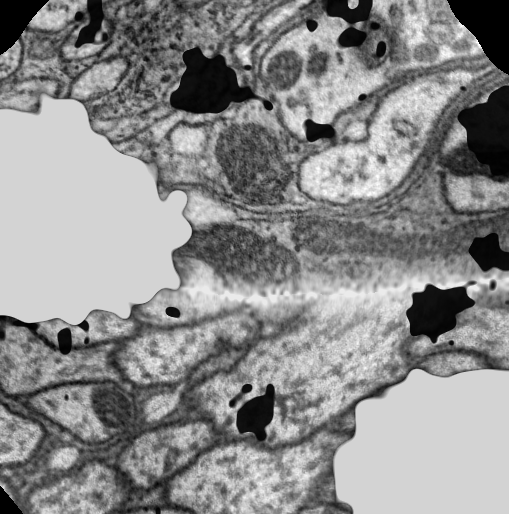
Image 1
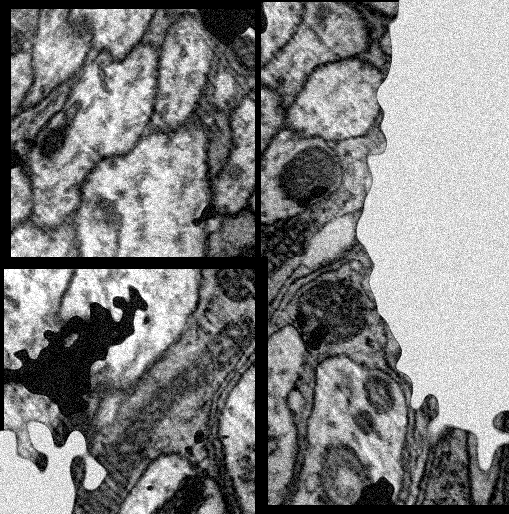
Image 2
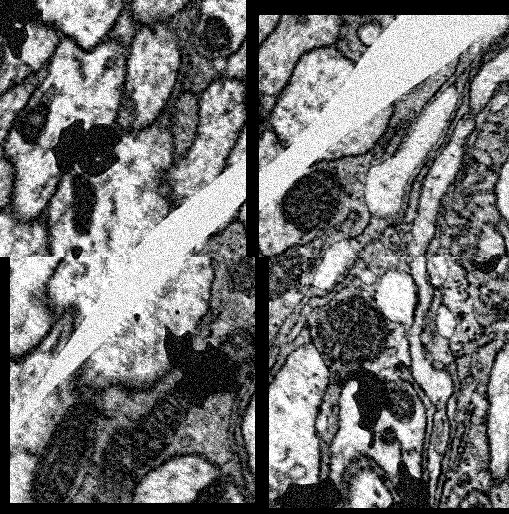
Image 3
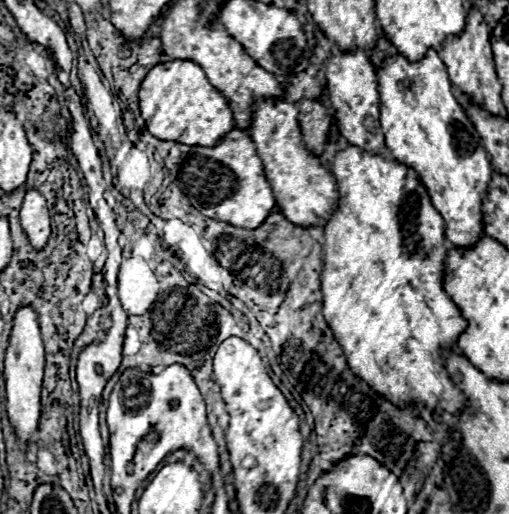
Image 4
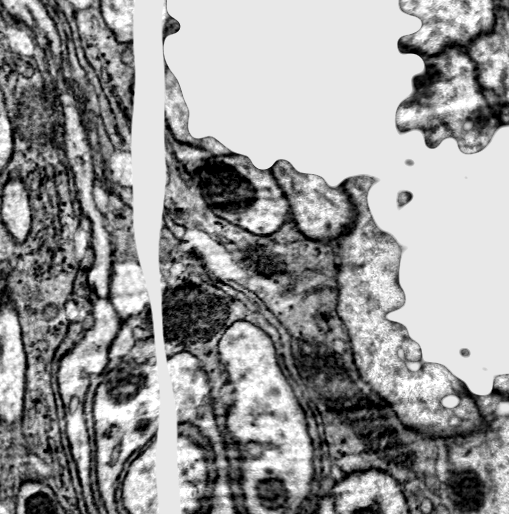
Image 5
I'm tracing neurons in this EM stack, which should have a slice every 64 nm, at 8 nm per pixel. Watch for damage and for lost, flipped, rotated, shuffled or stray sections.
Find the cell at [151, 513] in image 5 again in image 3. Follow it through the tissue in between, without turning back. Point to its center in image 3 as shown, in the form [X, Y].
[365, 491]

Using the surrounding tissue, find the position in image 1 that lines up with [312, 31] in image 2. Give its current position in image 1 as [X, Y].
[42, 373]

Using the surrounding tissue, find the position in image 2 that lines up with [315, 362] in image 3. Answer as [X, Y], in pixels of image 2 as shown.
[293, 337]

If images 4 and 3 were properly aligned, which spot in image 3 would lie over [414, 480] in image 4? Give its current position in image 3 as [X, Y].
[116, 475]

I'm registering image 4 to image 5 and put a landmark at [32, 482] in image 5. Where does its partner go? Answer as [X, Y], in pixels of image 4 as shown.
[45, 477]

